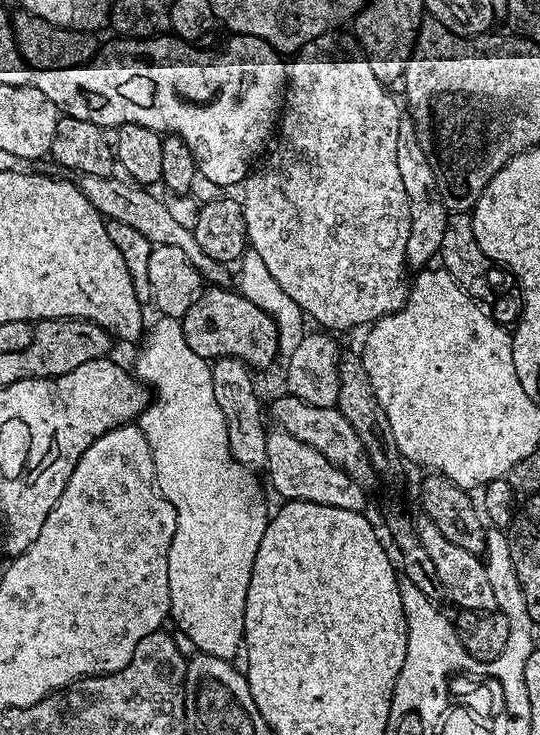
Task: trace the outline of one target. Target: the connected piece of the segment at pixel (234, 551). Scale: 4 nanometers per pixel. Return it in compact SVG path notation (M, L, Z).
M160 318L157 321L153 328L151 325L139 345L141 348L136 356L134 372L152 395L138 423L152 451L156 486L176 511L176 533L168 555L170 620L176 623L175 631L181 637L184 635L196 647L197 653L235 661L239 652L241 655L244 642L244 615L250 574L254 570L254 558L258 554L262 534L266 534L270 519L270 508L268 512L268 504L264 501L265 485L262 480L260 485L256 477L259 475L253 469L243 468L230 454L226 418L222 418L222 410L218 410L218 401L214 399L209 361L190 350L180 320Z

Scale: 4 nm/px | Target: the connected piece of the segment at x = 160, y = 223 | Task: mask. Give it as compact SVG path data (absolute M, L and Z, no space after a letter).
M80 176L78 183L82 194L86 194L86 198L100 211L101 216L108 220L126 222L126 226L134 226L134 230L146 234L146 238L153 246L158 244L178 246L178 250L182 250L182 254L186 254L186 258L190 258L190 262L194 262L194 266L200 271L201 277L209 285L224 286L229 283L229 269L204 253L202 246L198 246L192 230L181 227L176 219L170 218L170 213L163 199L159 200L158 197L151 196L148 193L151 191L145 190L127 179L116 179L112 176Z

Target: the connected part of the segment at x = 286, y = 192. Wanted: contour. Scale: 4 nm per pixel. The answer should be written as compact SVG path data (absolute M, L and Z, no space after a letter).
M329 30L323 32L318 38L314 38L305 46L295 53L294 59L288 64L288 82L286 85L286 95L284 103L282 105L282 115L278 120L278 135L275 137L276 149L272 153L267 153L268 161L255 170L249 171L248 176L244 179L242 185L242 203L244 206L244 217L246 218L246 230L248 231L248 243L250 248L256 251L263 262L266 262L267 269L270 270L271 277L278 282L279 286L282 286L282 290L286 292L298 304L301 310L304 312L305 317L317 320L319 327L324 330L331 330L333 333L344 332L347 328L360 328L365 326L371 326L376 321L388 316L391 312L396 312L403 304L408 300L408 290L410 287L409 277L404 277L406 273L406 238L410 238L410 210L408 209L408 199L406 198L406 186L402 186L402 174L398 174L398 126L402 119L402 108L396 105L396 100L391 96L389 89L378 78L374 78L374 70L370 70L370 62L364 56L364 53L360 51L360 43L356 40L355 35L351 31L348 32L336 32L337 30Z

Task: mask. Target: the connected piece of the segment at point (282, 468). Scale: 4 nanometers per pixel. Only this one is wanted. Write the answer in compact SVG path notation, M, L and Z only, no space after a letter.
M279 430L269 431L268 437L266 438L266 458L268 459L266 465L266 473L268 472L268 480L267 483L270 485L272 483L272 488L277 492L278 495L284 496L285 501L289 500L305 500L306 502L314 502L315 504L325 504L326 506L338 506L342 510L354 510L355 512L364 512L366 506L364 506L364 492L366 492L365 485L360 484L354 478L350 478L347 474L345 474L344 469L340 468L336 464L332 464L329 462L325 456L322 454L318 454L318 450L314 450L310 446L306 446L302 442L298 442L298 438L294 438L290 434L286 434L285 432L281 432Z

